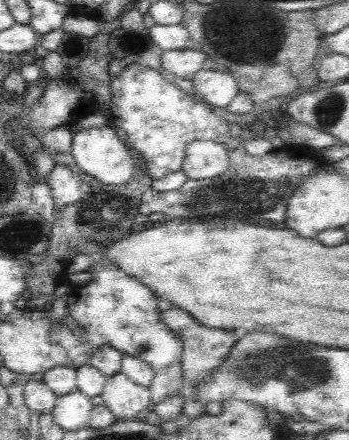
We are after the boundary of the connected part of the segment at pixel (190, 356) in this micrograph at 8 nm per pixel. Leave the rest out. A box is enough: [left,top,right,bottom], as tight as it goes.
[160,308,236,389]

